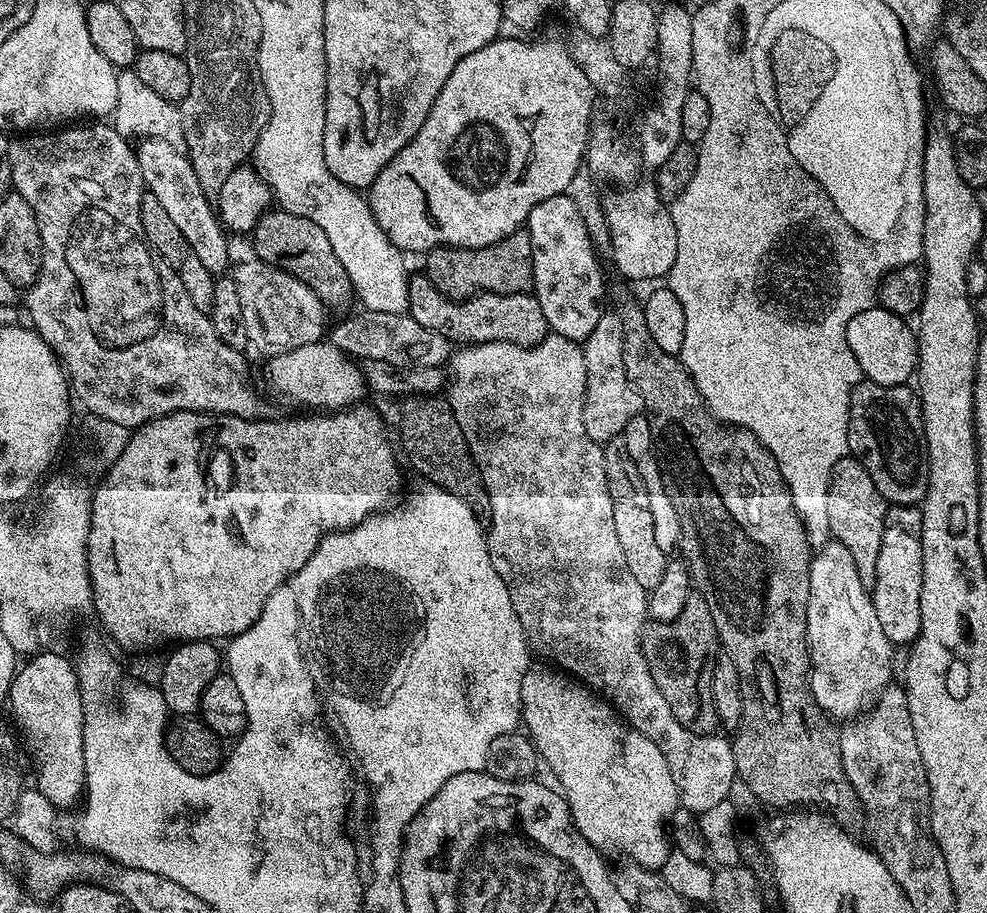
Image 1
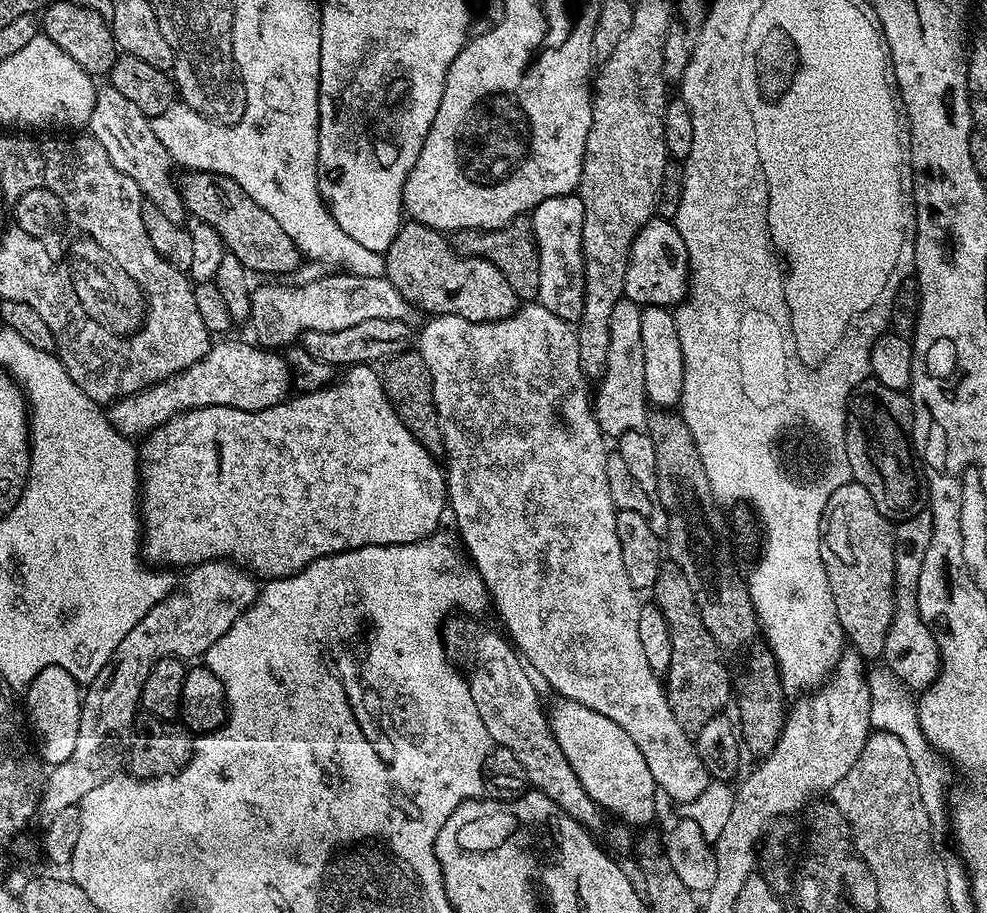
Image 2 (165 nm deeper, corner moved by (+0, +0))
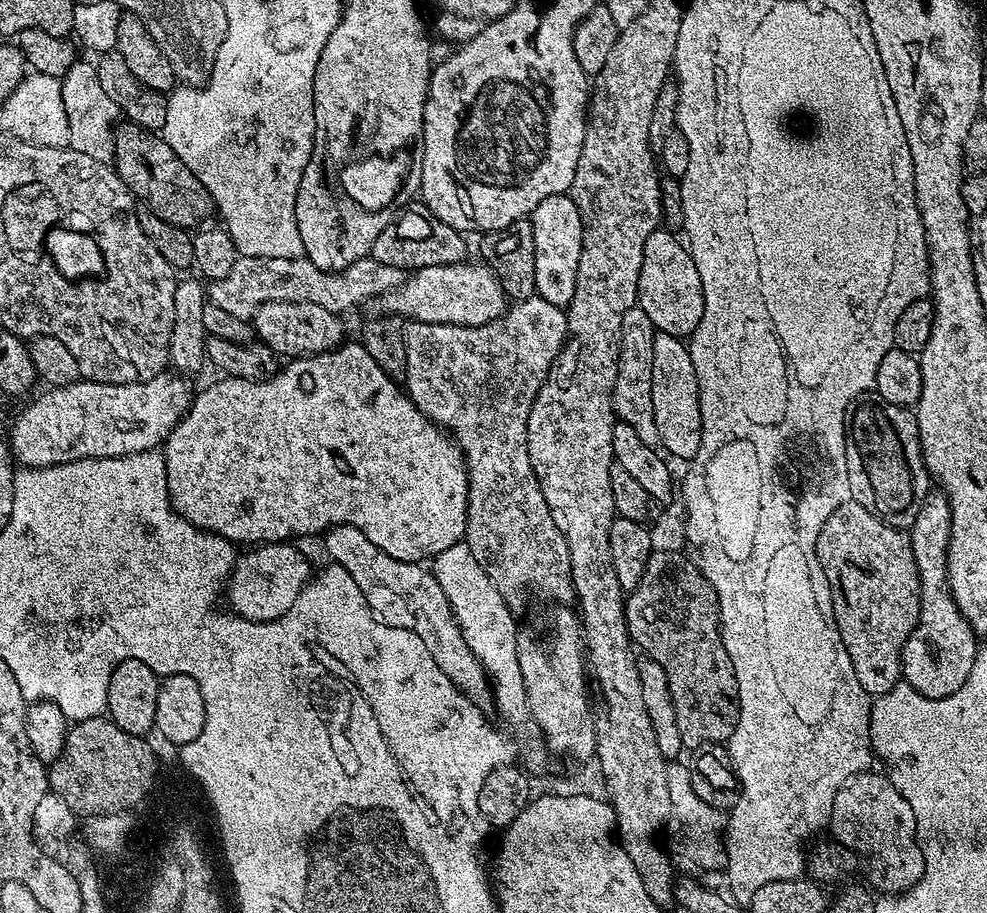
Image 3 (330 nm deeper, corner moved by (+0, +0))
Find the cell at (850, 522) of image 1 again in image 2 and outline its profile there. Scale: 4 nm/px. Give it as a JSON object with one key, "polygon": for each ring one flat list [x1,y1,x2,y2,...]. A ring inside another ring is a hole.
{"polygon":[[849,482,846,486,838,486,838,490,830,494,820,533,820,557,826,570,826,578,830,582,834,606,847,643,868,662,876,662,883,657,886,634,894,618,893,531,893,521,887,520,878,510,878,506,874,506,874,498,866,494,866,486]]}

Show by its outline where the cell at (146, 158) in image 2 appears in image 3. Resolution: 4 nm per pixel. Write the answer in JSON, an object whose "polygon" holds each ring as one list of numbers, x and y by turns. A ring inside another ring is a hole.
{"polygon":[[77,59,60,80,60,89,62,102,66,106,66,118,70,122,68,147,78,150,78,154,90,154,90,158,108,164,114,154,114,129,122,113,120,107,106,95,106,90,102,90,95,63,91,59]]}

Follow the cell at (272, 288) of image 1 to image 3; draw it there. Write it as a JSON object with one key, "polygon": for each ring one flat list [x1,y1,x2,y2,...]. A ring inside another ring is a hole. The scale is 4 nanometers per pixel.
{"polygon":[[483,262,477,264,435,264,415,269,402,286,376,297,375,311,386,316,399,316,405,321,482,326,503,316,510,301,504,295,498,278]]}

